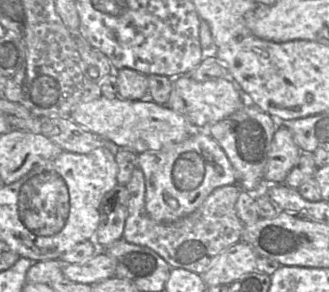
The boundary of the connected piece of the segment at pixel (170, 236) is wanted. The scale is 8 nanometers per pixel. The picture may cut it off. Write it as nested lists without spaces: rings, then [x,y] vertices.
[[[140,168],[134,169],[125,186],[128,204],[123,239],[128,243],[152,249],[171,268],[182,268],[202,275],[225,249],[241,241],[245,225],[235,208],[241,192],[237,184],[216,188],[194,212],[169,223],[157,222],[147,213],[145,179]]]

